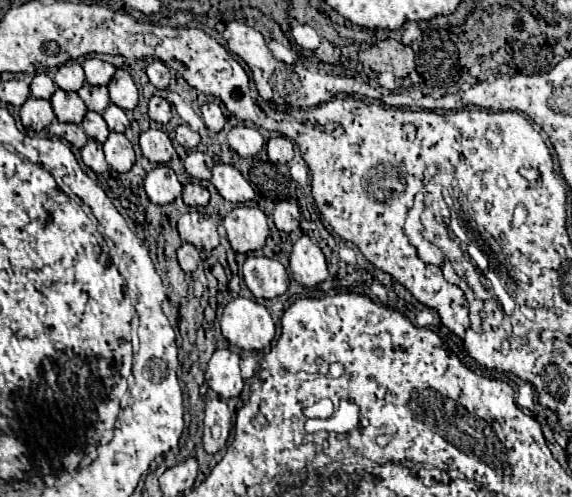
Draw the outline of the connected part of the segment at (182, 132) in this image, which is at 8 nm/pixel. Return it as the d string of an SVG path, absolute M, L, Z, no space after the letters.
M187 124L177 126L175 132L177 132L177 142L179 142L181 146L185 146L185 148L189 148L189 150L197 148L197 144L199 144L199 134L197 134L195 130L191 130Z

